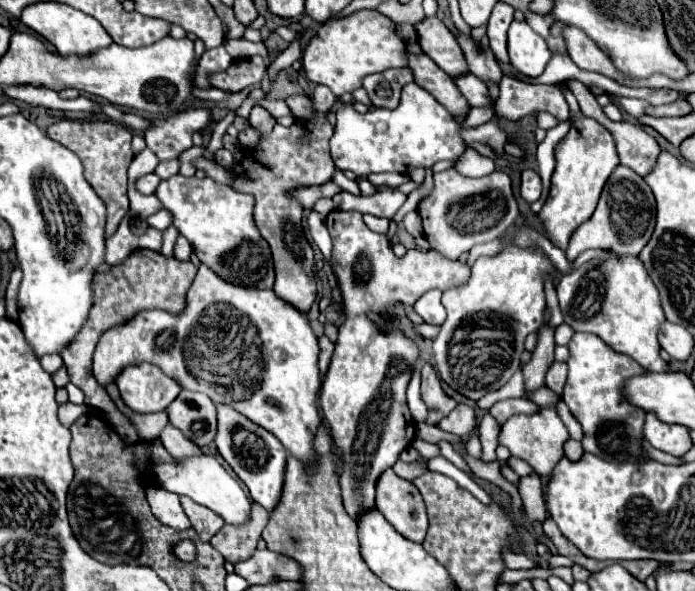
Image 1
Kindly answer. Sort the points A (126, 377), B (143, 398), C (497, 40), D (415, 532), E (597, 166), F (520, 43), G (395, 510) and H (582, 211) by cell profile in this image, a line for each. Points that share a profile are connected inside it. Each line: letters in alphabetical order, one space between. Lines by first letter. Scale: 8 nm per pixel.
A B
C
D G
E H
F

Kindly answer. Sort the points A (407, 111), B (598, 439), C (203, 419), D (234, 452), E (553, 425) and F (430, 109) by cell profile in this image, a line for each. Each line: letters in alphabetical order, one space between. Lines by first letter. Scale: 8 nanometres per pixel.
A F
B
C
D
E

